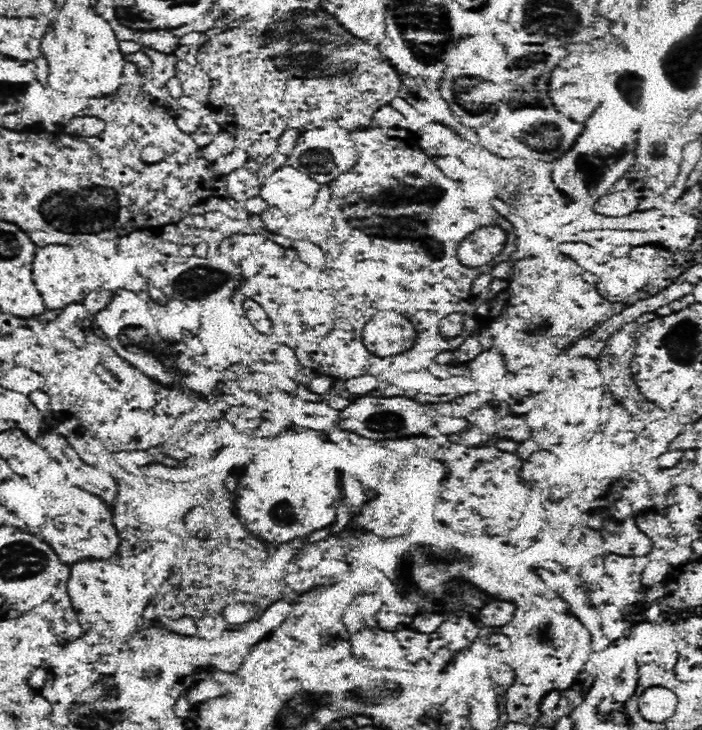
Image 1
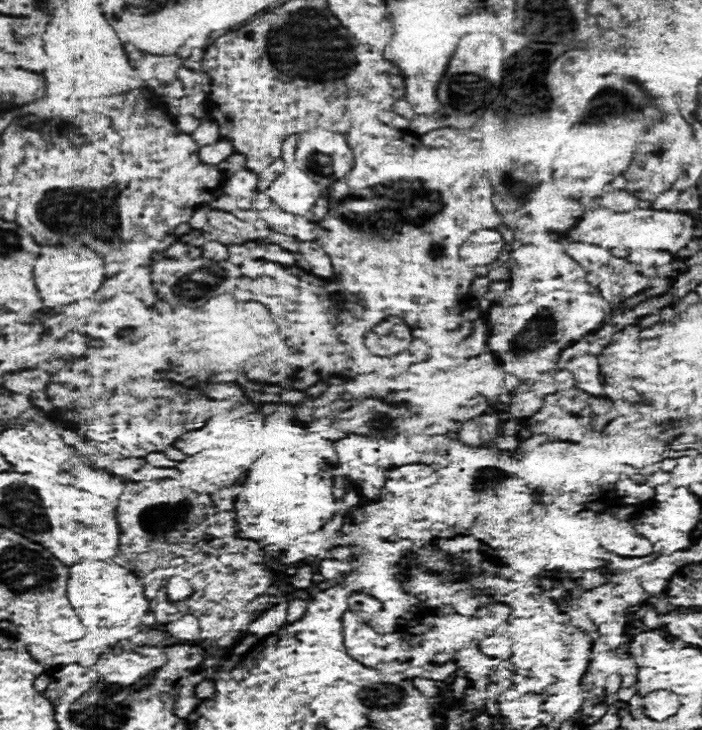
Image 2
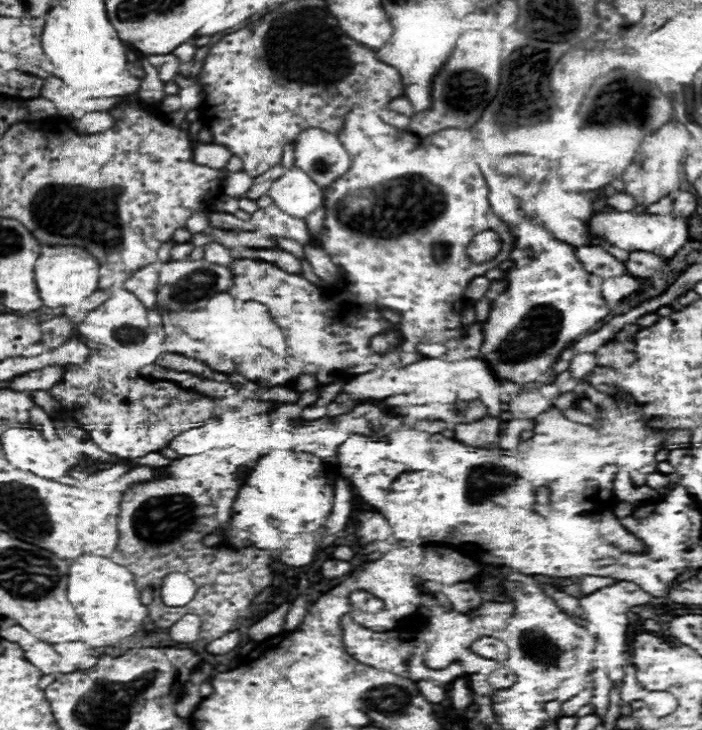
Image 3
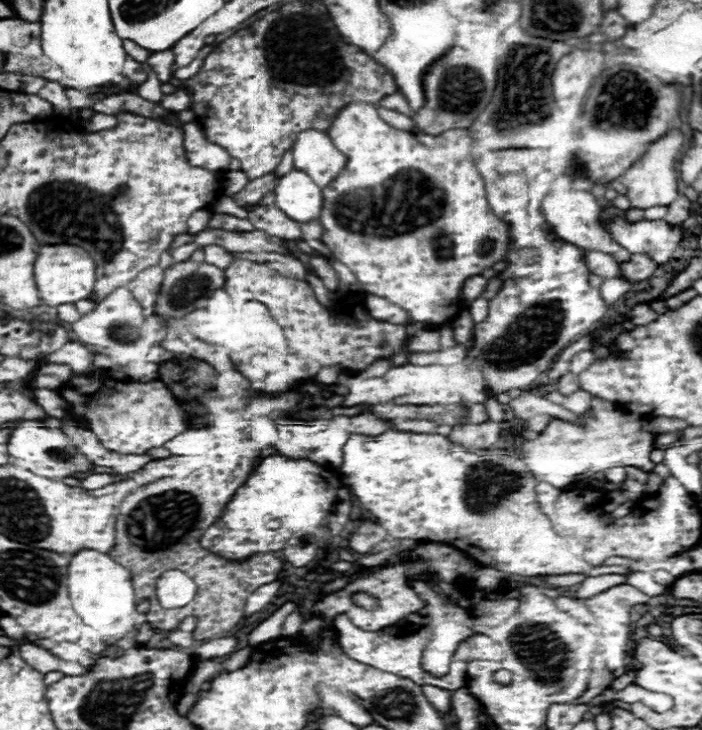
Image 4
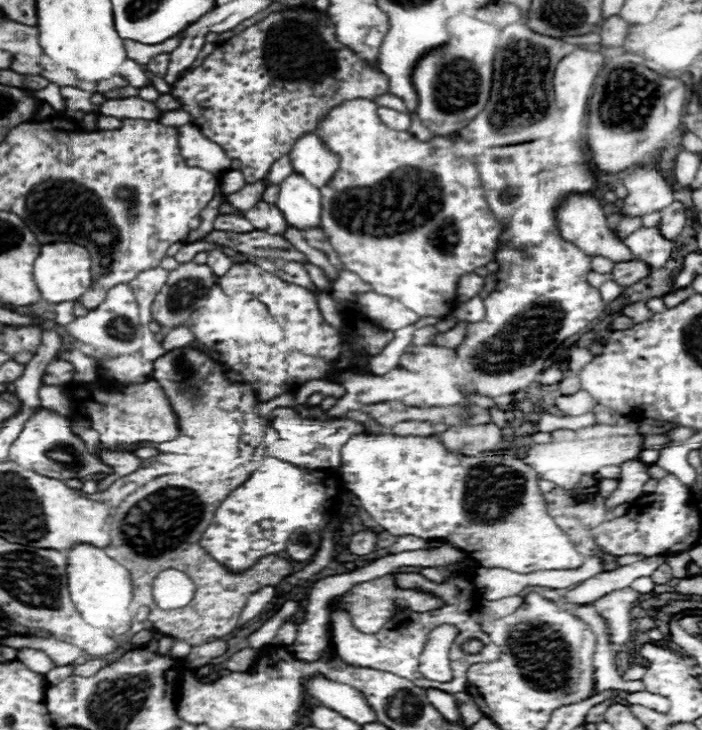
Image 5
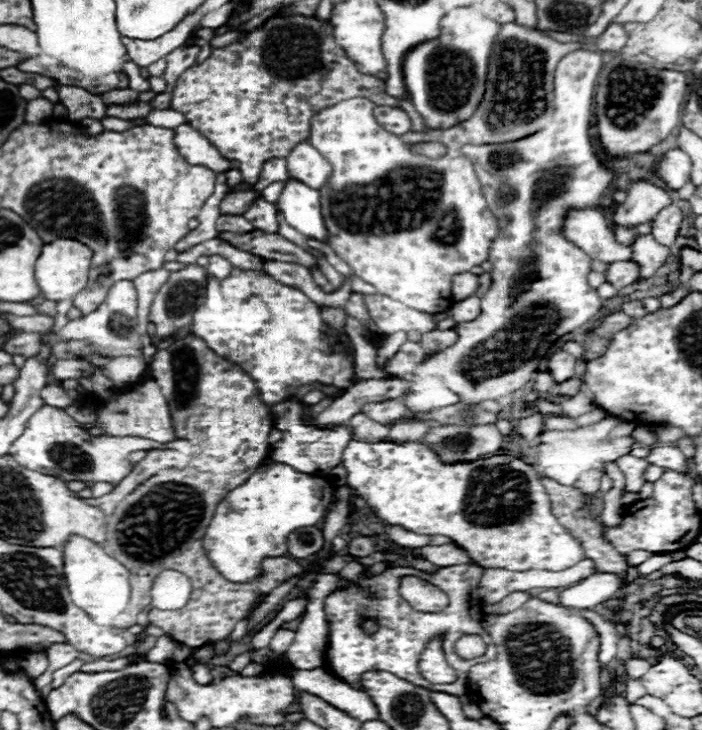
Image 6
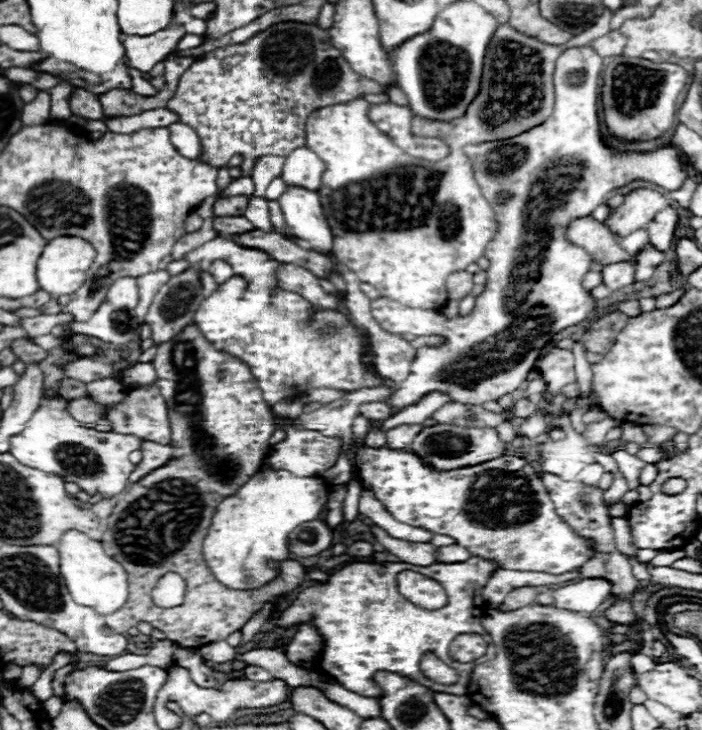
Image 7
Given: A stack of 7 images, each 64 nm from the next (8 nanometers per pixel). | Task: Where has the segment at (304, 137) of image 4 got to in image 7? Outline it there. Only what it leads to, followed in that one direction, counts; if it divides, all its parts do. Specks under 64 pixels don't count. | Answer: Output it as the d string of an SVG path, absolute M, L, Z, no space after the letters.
M306 146L296 148L286 156L286 164L282 170L282 180L288 186L304 186L308 190L318 190L322 186L322 174L326 164Z

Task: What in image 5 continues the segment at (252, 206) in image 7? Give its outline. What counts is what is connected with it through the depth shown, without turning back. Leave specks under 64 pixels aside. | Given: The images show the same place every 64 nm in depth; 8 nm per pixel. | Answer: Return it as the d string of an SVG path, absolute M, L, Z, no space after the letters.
M258 202L252 210L248 210L246 214L246 220L250 220L250 224L256 228L256 230L264 230L268 234L284 234L290 224L284 220L282 212L274 206L274 204L266 204L266 202Z

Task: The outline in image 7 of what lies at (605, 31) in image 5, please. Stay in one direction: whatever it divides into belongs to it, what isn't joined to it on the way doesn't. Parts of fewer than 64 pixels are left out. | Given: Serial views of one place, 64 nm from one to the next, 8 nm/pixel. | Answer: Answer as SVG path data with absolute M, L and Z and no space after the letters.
M610 30L608 34L604 34L602 38L592 40L590 44L600 56L618 56L622 54L624 46L626 46L626 36L618 30Z

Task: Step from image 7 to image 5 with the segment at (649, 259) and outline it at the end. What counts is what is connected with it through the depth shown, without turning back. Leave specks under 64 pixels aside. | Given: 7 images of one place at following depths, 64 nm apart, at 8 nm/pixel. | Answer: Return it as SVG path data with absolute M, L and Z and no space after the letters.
M640 226L622 242L630 248L630 252L636 258L642 258L644 262L648 262L652 270L664 266L670 260L670 254L674 250L674 240L666 240L660 234L658 226L652 226L652 228Z

